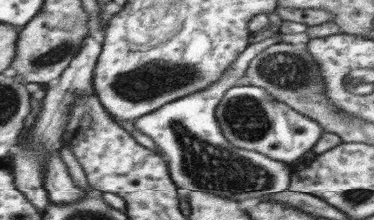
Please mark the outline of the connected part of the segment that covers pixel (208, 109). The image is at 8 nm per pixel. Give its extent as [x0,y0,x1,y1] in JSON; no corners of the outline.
[133,32,292,201]

